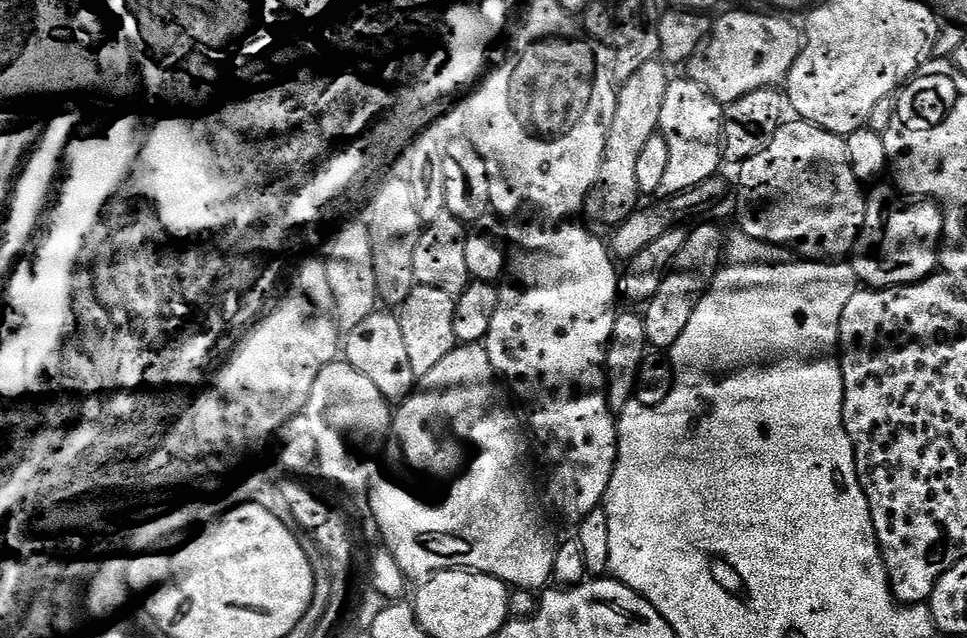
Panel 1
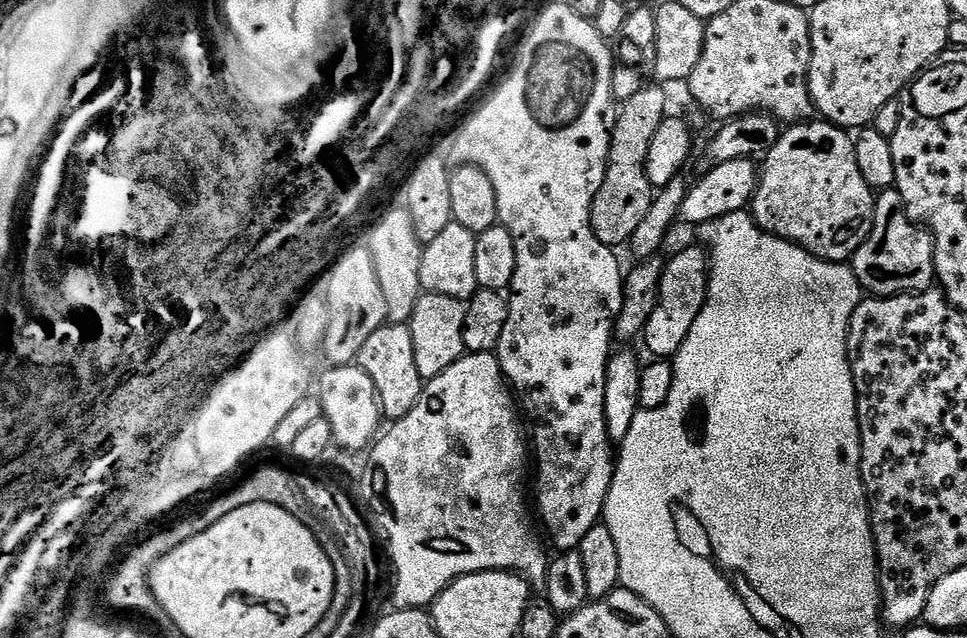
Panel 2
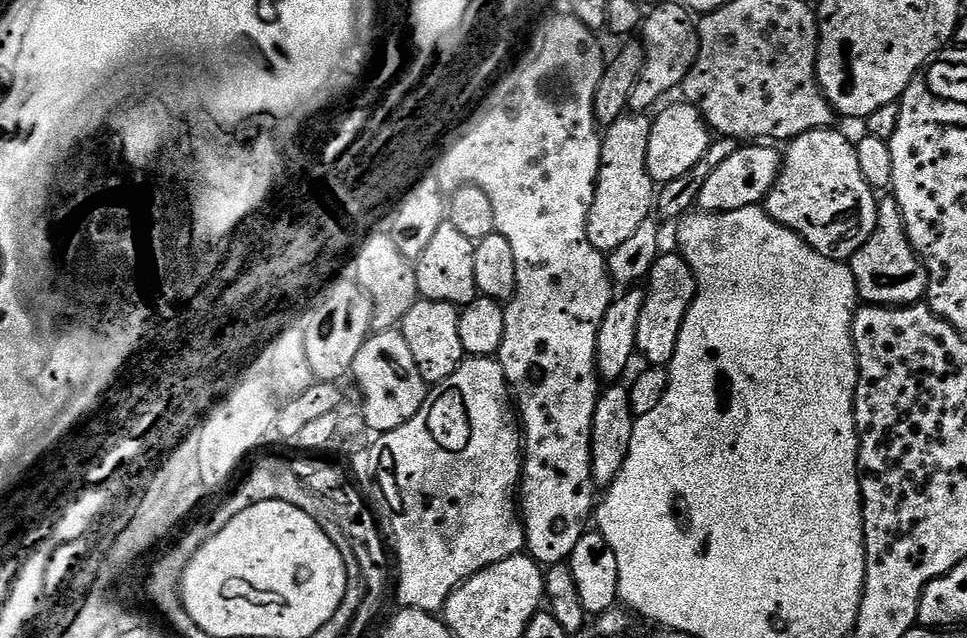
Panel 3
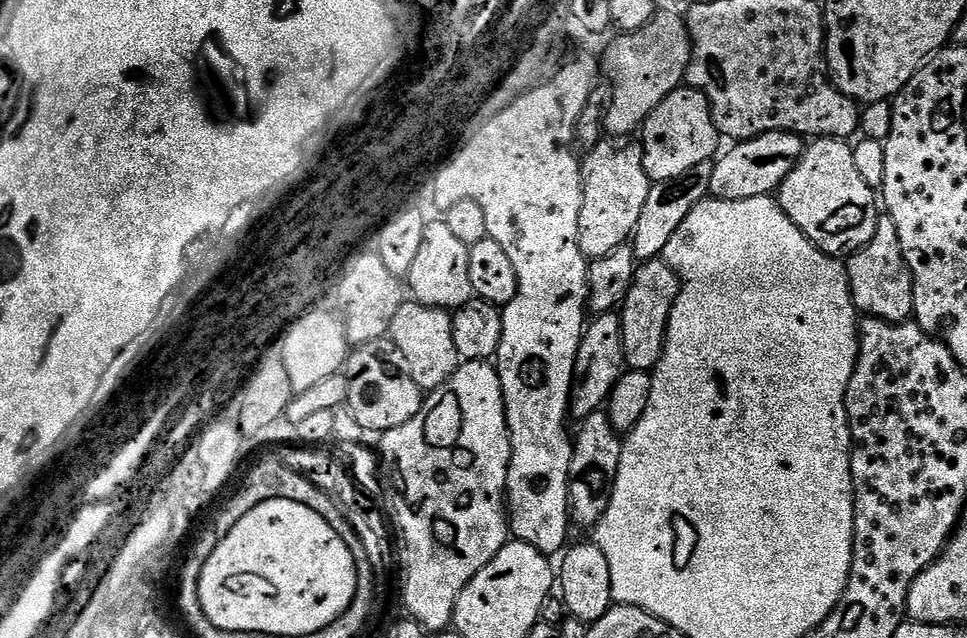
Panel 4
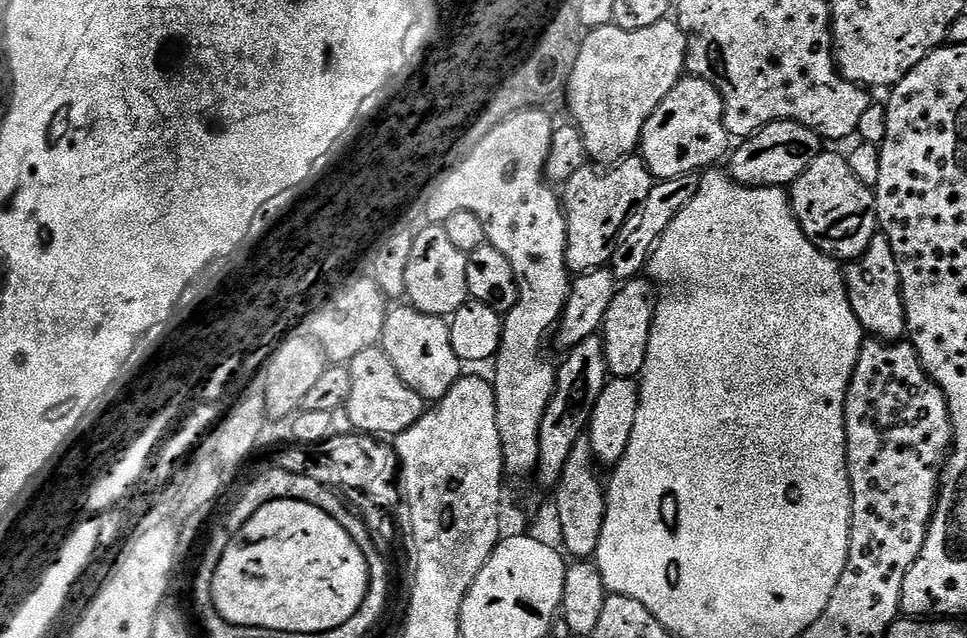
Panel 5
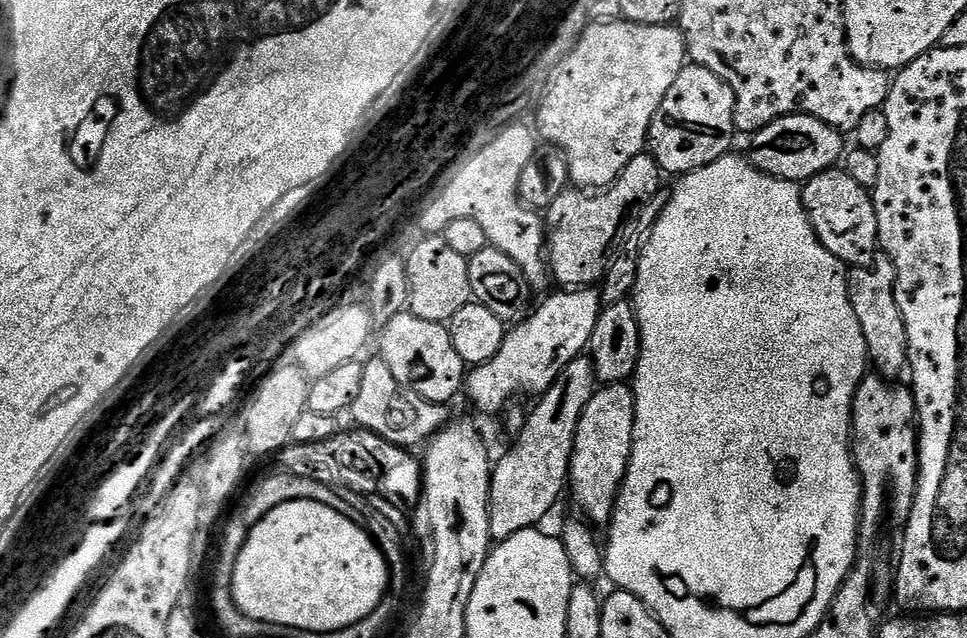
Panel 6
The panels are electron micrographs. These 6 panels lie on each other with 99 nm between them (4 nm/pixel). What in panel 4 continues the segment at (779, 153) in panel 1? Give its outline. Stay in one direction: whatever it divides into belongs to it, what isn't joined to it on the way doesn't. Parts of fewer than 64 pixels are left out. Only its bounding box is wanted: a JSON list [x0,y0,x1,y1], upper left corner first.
[778,139,878,258]

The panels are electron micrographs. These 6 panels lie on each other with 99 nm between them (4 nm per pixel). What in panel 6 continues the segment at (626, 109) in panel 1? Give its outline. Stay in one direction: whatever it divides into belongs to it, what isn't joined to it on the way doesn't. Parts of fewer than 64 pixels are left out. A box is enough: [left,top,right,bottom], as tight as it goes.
[546,154,662,290]

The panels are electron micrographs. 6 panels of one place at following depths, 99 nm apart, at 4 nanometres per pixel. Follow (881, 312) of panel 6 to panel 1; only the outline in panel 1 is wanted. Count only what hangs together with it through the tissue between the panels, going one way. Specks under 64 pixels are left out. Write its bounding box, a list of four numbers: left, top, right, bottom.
[850,188,944,288]

